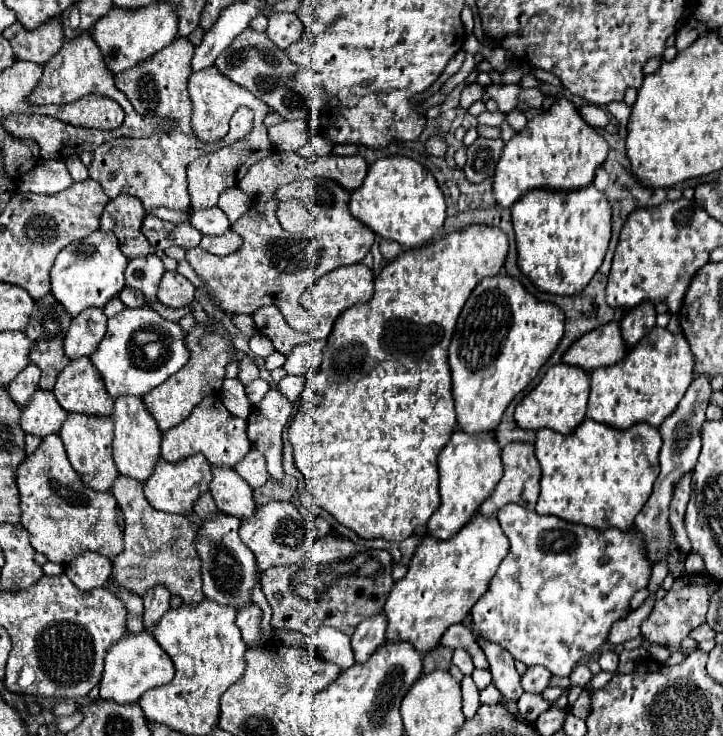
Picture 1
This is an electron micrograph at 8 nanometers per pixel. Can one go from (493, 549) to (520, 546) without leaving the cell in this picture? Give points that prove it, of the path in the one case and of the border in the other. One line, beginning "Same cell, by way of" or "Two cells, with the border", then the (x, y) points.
Two cells, with the border (469, 616), (471, 608), (485, 594), (491, 578), (493, 578), (497, 568), (499, 568), (499, 564), (509, 553), (509, 539), (505, 536), (496, 516)

